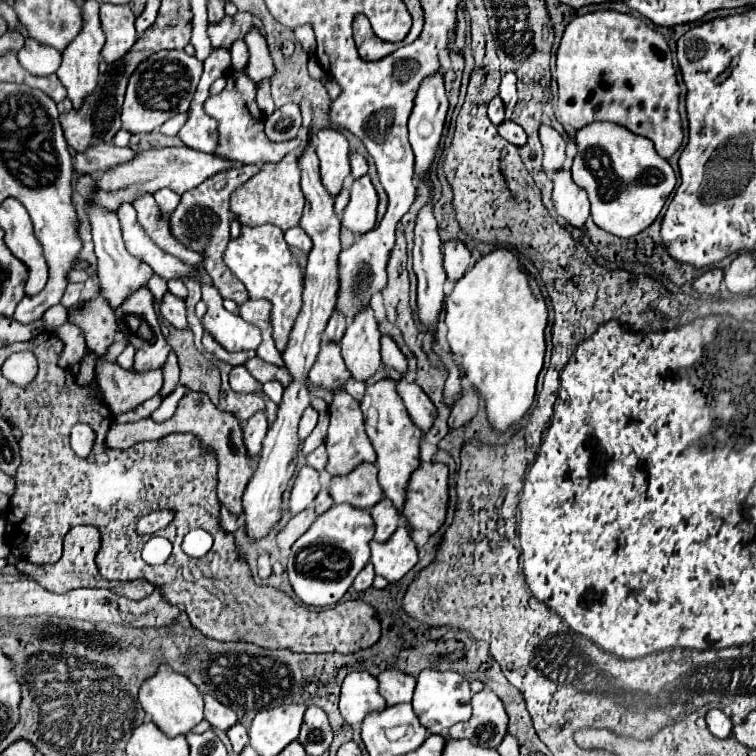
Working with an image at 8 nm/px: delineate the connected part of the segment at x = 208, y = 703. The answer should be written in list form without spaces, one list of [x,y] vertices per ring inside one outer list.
[[[205,694],[205,720],[207,720],[211,726],[215,726],[215,728],[227,732],[227,728],[231,728],[231,726],[237,722],[237,716],[235,716],[235,712],[233,712],[231,708],[223,706],[223,704],[217,702],[213,696]]]

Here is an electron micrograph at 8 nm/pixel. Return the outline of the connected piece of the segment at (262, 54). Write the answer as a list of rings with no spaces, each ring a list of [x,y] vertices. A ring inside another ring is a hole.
[[[255,30],[255,34],[247,34],[245,42],[247,42],[249,54],[251,54],[249,66],[245,70],[247,78],[253,80],[255,84],[259,84],[265,78],[271,78],[275,74],[275,64],[269,56],[269,50],[267,50],[267,44],[265,44],[263,36]]]

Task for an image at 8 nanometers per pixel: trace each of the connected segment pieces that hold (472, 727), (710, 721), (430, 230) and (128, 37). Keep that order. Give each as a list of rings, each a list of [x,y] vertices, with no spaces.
[[[481,690],[471,696],[473,714],[467,722],[449,728],[451,738],[467,738],[475,746],[497,748],[507,734],[507,714],[499,696],[491,690]]]
[[[711,708],[705,718],[707,718],[707,728],[711,730],[711,734],[715,734],[717,738],[729,738],[731,736],[733,722],[729,716],[723,714],[723,710]]]
[[[425,204],[415,218],[415,246],[413,246],[413,270],[417,274],[419,286],[417,286],[417,306],[419,306],[419,320],[425,328],[437,326],[437,316],[443,310],[443,282],[445,282],[445,270],[443,270],[443,256],[441,256],[441,238],[437,232],[437,220],[433,216],[433,204]]]
[[[101,4],[99,16],[101,16],[101,28],[107,36],[101,56],[107,64],[113,64],[115,60],[123,58],[137,40],[135,14],[127,4],[123,6]]]

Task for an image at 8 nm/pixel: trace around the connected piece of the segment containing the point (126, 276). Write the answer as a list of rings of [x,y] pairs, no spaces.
[[[79,176],[77,178],[77,192],[81,194],[83,202],[85,202],[85,210],[89,214],[91,220],[91,228],[93,228],[93,242],[95,242],[95,254],[97,254],[97,276],[99,276],[99,292],[101,296],[109,302],[109,306],[113,310],[119,308],[119,304],[123,304],[123,298],[131,296],[131,292],[137,292],[139,288],[147,286],[149,278],[153,276],[153,270],[149,264],[145,264],[143,260],[137,260],[135,256],[131,256],[125,248],[125,242],[121,238],[121,226],[119,220],[113,212],[107,212],[105,208],[91,204],[91,198],[95,194],[95,178],[93,176]]]

